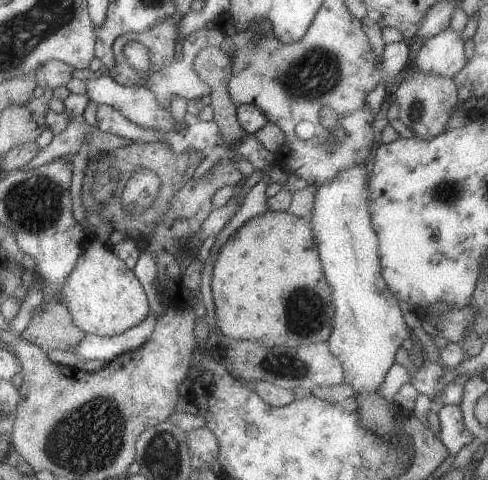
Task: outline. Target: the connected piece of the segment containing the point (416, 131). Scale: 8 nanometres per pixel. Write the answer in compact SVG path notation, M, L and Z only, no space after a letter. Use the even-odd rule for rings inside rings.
M414 72L408 80L401 82L395 92L399 106L397 119L419 140L431 140L445 129L447 119L453 114L457 104L457 90L449 78Z

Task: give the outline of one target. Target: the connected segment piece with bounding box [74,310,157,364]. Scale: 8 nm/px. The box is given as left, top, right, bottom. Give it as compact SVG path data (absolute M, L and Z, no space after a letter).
M149 310L149 314L137 326L133 326L125 332L109 338L85 335L74 352L81 360L97 359L103 360L106 364L119 354L125 354L125 352L131 352L131 350L143 346L143 342L147 342L151 336L156 322L157 318L151 316L151 310Z

